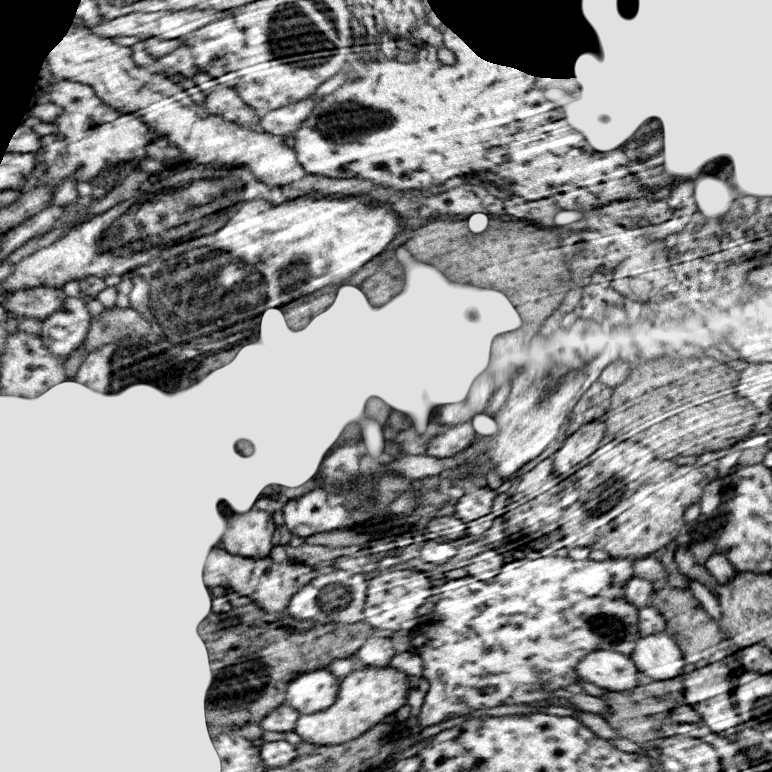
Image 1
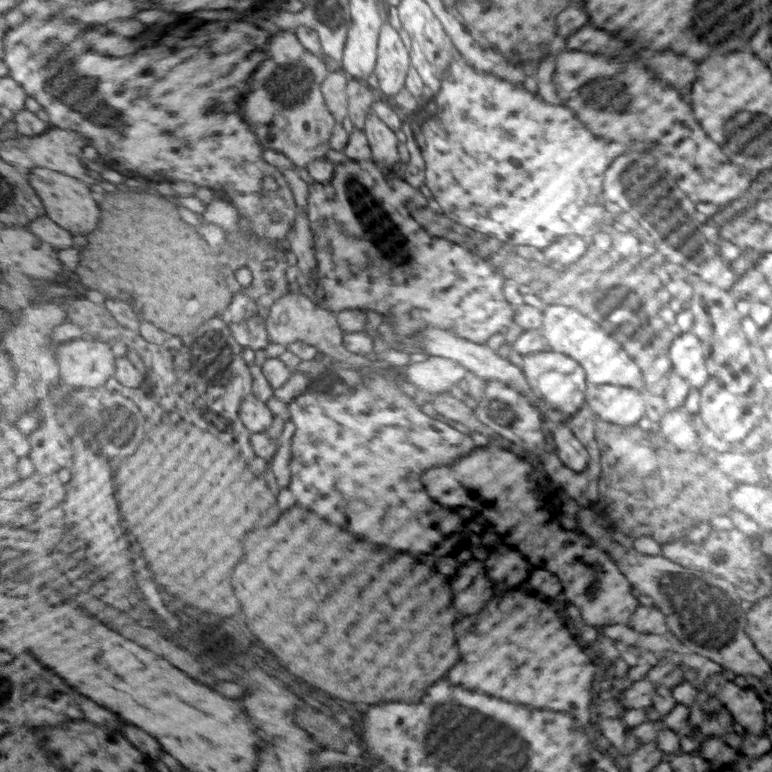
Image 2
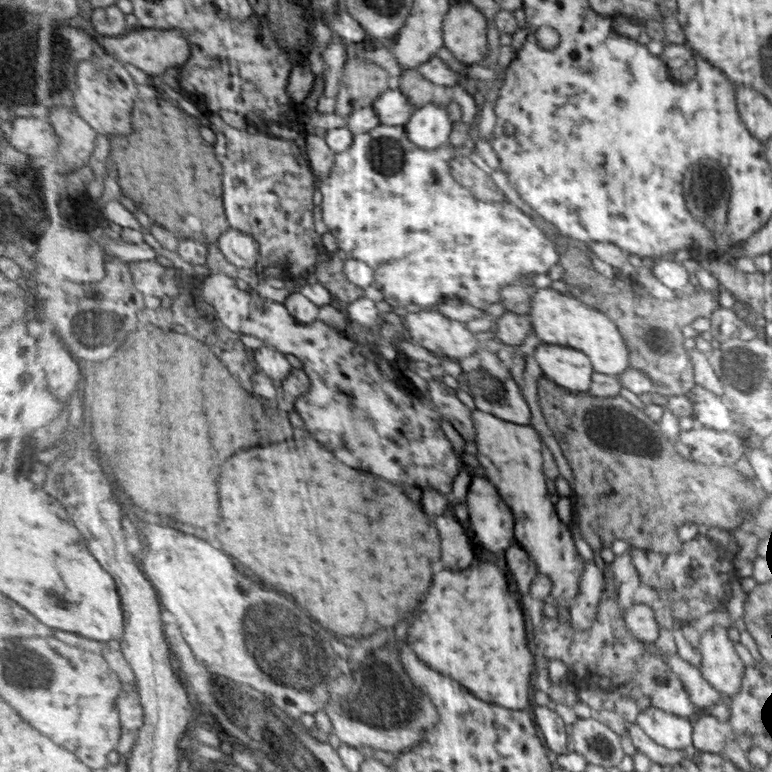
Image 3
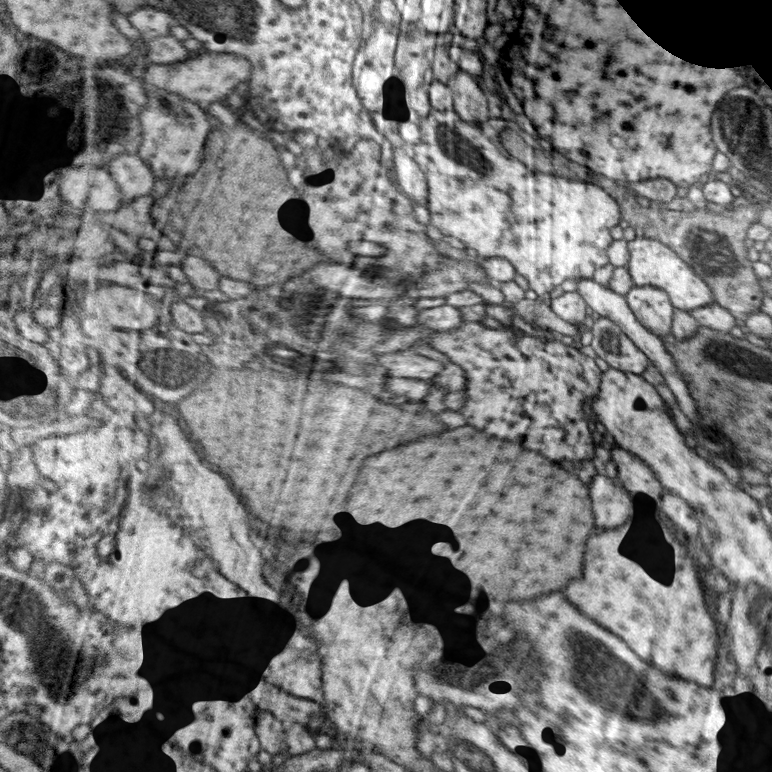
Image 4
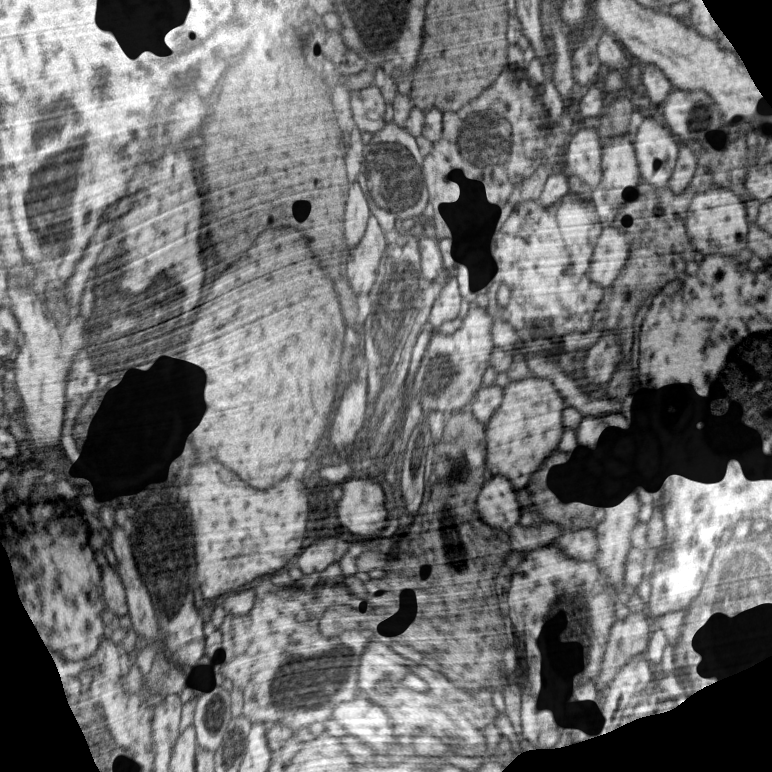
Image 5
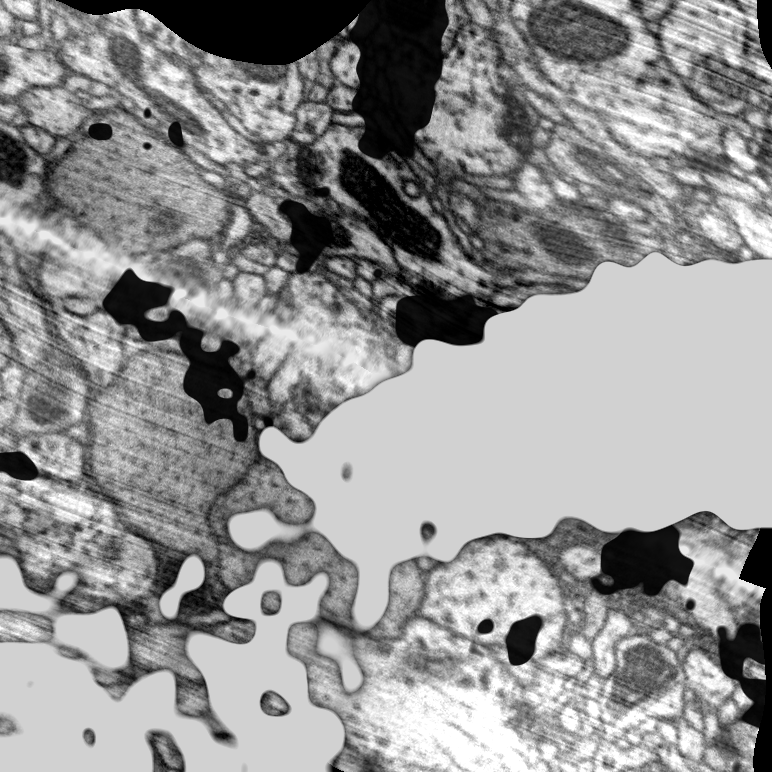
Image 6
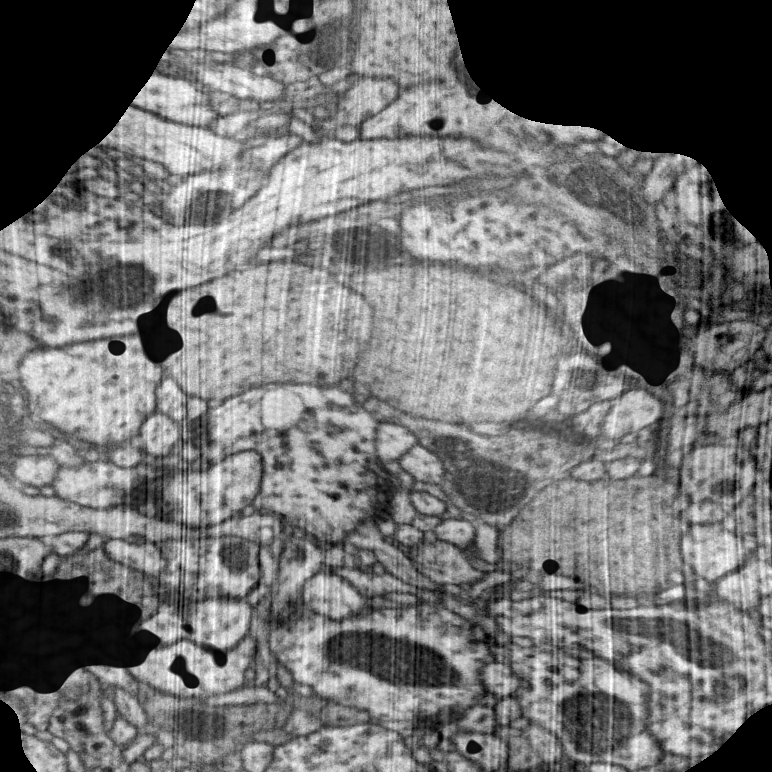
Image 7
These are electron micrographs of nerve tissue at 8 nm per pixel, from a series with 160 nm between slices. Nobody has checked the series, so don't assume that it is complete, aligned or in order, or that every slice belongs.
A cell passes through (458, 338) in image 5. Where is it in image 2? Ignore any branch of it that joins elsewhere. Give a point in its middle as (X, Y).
(436, 375)

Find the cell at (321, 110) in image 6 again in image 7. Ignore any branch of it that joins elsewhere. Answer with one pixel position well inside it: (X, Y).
(498, 682)

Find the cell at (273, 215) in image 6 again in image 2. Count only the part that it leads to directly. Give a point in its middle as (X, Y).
(292, 320)

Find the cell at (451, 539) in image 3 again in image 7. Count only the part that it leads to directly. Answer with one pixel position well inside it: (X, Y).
(169, 400)

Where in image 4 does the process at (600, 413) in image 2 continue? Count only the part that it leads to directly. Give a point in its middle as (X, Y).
(719, 318)

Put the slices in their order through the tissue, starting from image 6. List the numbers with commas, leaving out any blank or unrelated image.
6, 7, 2, 4, 3, 1, 5

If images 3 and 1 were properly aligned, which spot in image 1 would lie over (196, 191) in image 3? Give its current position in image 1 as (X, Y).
(647, 425)

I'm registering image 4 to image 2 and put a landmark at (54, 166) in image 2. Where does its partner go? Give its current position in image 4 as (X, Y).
(186, 100)

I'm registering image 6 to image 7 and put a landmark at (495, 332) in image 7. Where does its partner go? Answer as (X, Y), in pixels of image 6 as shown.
(131, 448)

